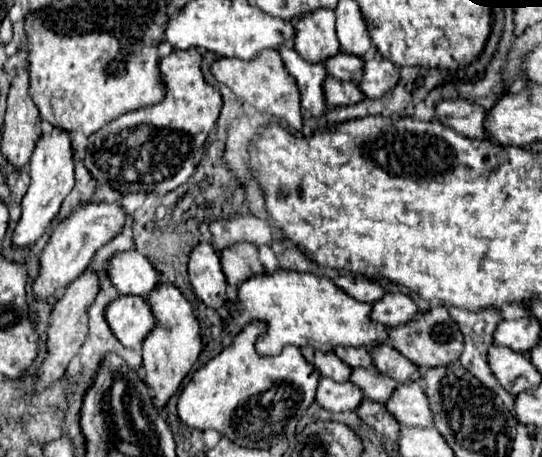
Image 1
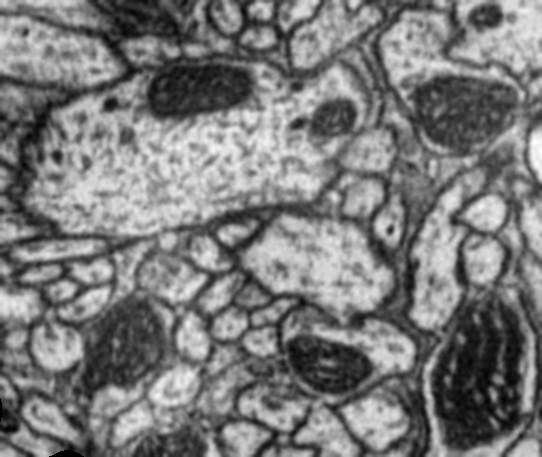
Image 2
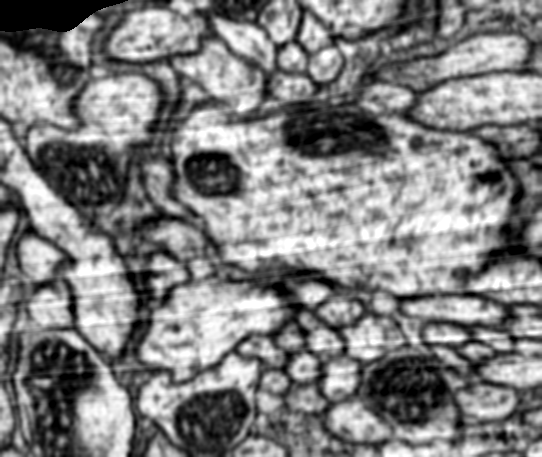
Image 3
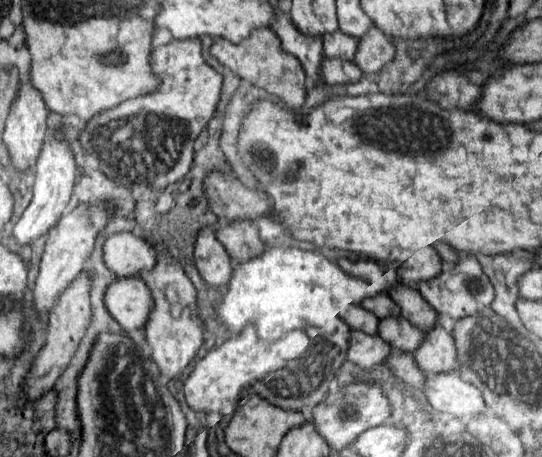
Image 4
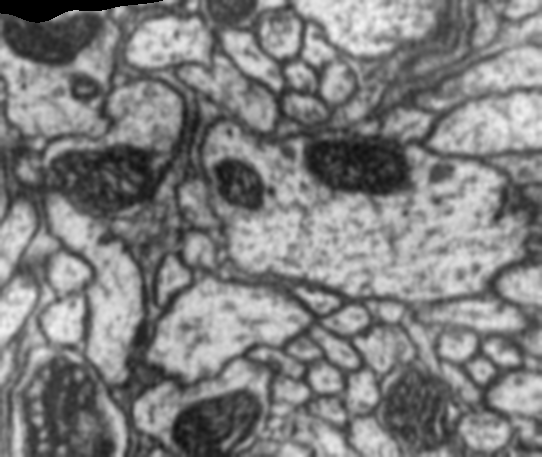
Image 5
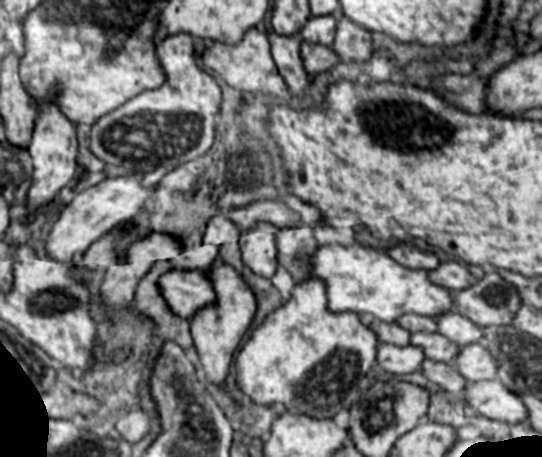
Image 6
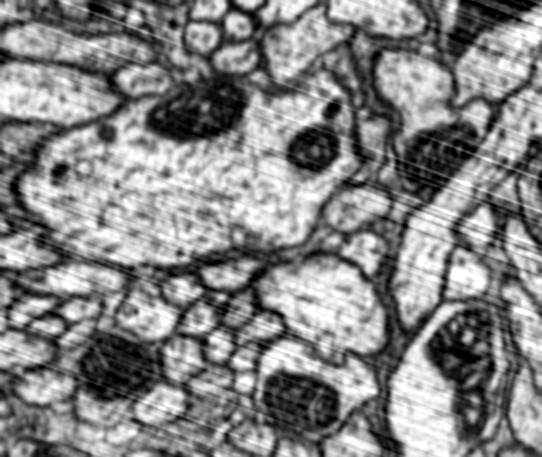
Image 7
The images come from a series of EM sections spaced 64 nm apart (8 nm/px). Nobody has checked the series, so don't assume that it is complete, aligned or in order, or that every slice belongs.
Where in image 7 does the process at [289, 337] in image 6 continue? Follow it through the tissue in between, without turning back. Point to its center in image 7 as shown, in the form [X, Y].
[303, 398]

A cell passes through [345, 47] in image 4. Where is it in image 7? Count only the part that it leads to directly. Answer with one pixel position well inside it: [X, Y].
[236, 27]

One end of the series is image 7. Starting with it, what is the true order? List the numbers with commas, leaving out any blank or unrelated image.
7, 3, 5, 2, 4, 1, 6

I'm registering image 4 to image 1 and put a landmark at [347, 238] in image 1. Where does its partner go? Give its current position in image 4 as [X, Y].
[353, 219]

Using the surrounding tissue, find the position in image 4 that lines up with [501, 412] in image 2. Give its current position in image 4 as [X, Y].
[105, 449]

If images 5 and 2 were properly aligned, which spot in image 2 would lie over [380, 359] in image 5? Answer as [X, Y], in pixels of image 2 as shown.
[183, 293]

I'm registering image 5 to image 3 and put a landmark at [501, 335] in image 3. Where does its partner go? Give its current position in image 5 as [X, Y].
[501, 347]

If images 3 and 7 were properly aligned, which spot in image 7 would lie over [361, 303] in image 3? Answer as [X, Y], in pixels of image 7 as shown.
[157, 280]

